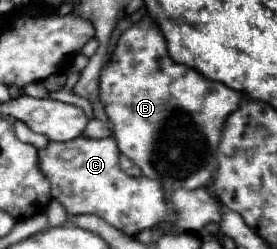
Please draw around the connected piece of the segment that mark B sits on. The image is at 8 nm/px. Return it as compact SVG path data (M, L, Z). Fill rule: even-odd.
M143 18L119 36L113 54L99 76L99 100L105 106L121 154L133 160L143 176L159 180L165 190L195 190L211 184L217 172L215 152L223 122L233 110L237 110L241 98L241 92L235 92L221 82L209 82L197 70L173 62L167 54L165 38L151 18Z

